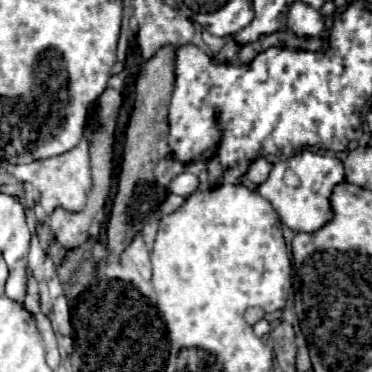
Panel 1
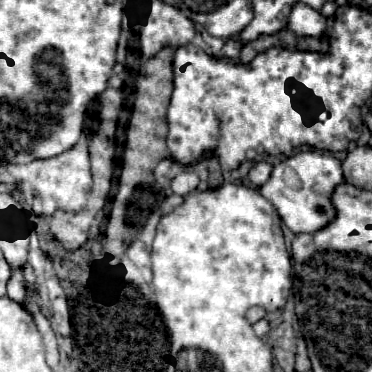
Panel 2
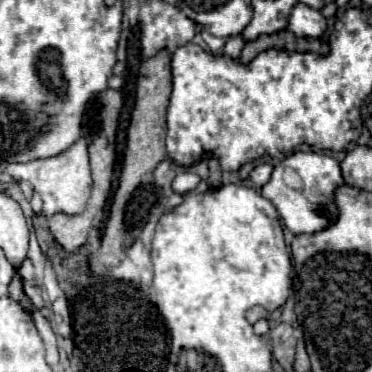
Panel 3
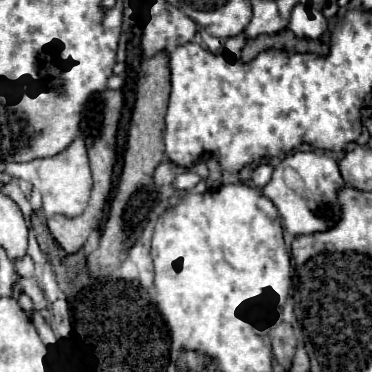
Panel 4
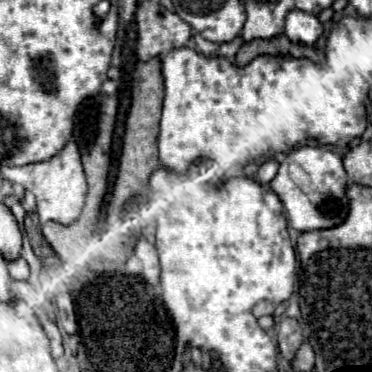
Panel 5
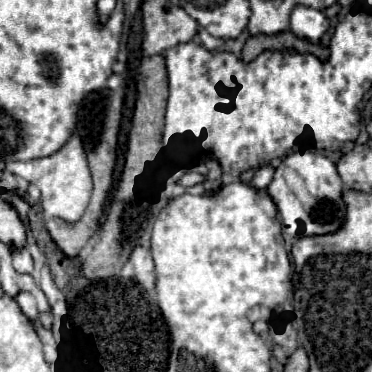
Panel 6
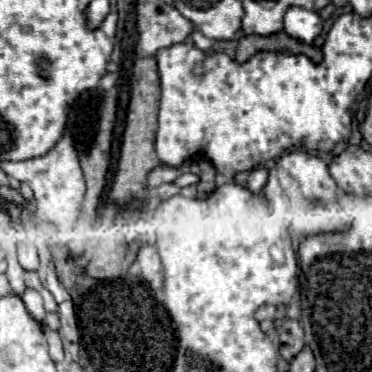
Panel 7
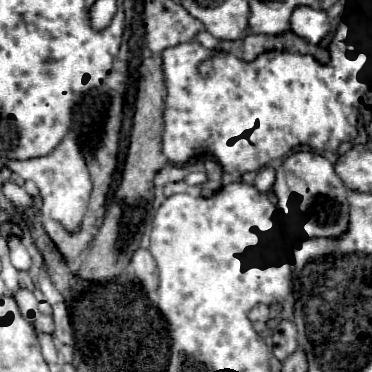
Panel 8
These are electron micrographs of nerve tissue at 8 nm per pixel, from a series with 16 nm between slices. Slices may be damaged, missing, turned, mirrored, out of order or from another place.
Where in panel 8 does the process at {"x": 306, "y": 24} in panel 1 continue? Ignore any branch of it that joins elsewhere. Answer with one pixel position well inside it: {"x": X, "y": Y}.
{"x": 312, "y": 25}

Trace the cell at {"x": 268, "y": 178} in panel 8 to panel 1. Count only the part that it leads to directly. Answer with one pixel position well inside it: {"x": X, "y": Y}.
{"x": 259, "y": 173}

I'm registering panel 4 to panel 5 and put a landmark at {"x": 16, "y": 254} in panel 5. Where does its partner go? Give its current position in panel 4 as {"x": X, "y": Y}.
{"x": 21, "y": 249}

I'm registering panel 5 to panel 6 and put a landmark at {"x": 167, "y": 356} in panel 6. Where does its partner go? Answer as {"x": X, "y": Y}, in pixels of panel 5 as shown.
{"x": 172, "y": 351}

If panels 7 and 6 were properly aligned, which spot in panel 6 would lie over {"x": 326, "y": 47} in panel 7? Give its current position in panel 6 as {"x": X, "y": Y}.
{"x": 333, "y": 46}

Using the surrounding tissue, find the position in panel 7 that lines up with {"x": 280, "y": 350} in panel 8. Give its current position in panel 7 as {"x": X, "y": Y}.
{"x": 287, "y": 349}

